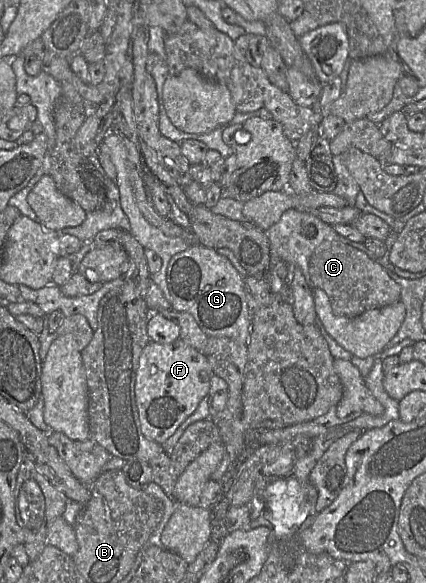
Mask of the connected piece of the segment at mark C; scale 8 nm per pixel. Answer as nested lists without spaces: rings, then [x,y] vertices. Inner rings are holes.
[[[324,241],[316,247],[309,260],[309,274],[314,287],[327,293],[333,313],[338,316],[357,317],[401,299],[401,286],[378,261],[339,241]]]

